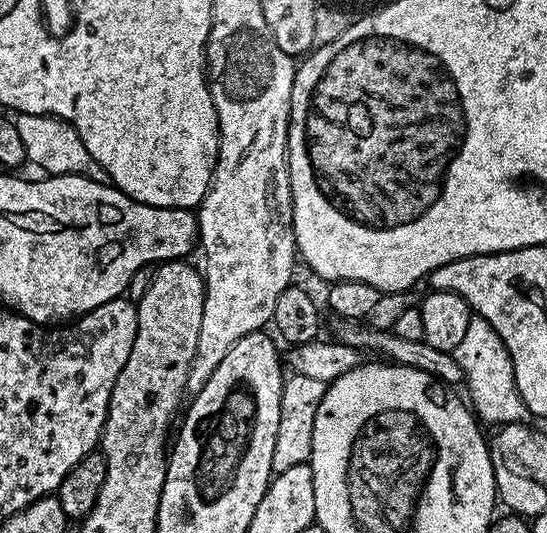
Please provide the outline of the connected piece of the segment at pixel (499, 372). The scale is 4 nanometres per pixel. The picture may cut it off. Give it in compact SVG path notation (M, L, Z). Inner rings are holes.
M472 317L464 339L457 344L453 354L457 365L461 365L469 406L484 424L485 422L495 423L494 425L528 422L529 412L525 401L521 401L521 393L517 389L511 354L509 349L505 349L501 337L495 332L493 325L489 325L489 321Z

